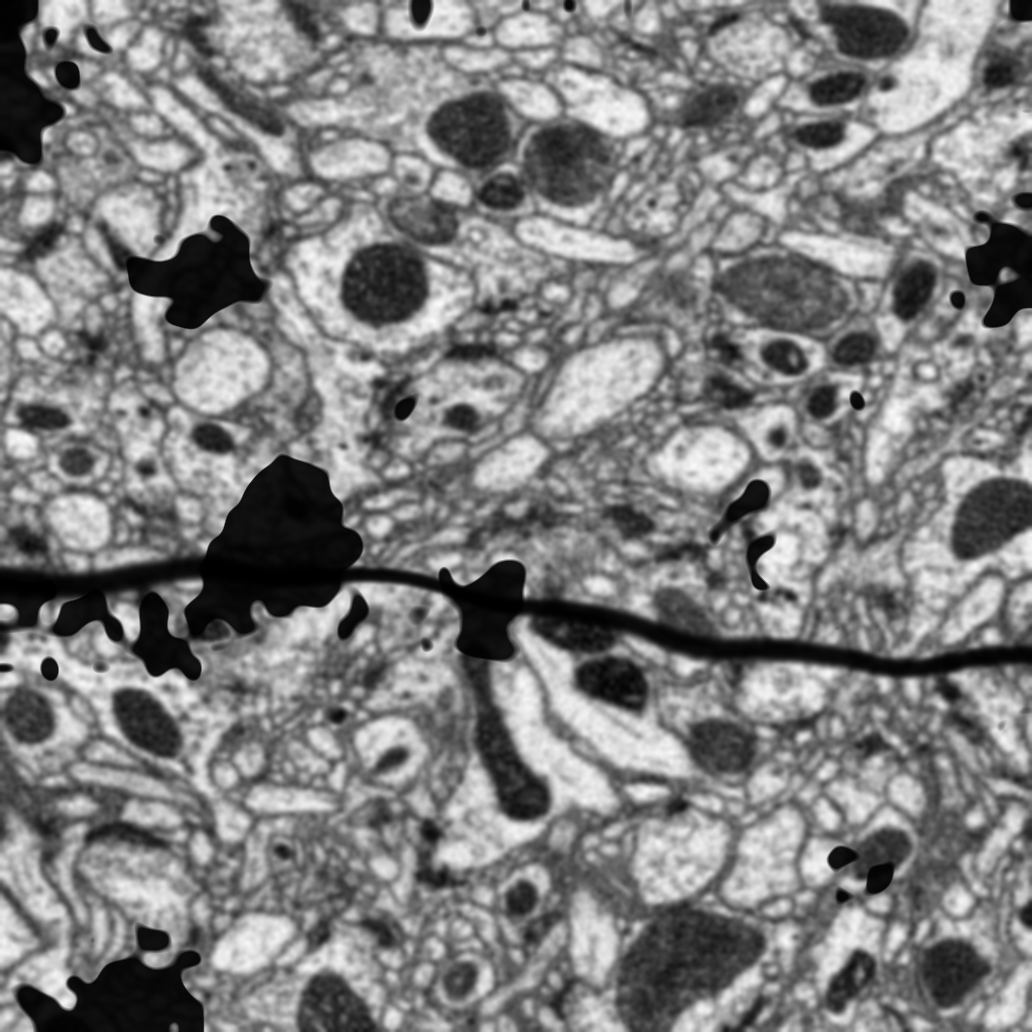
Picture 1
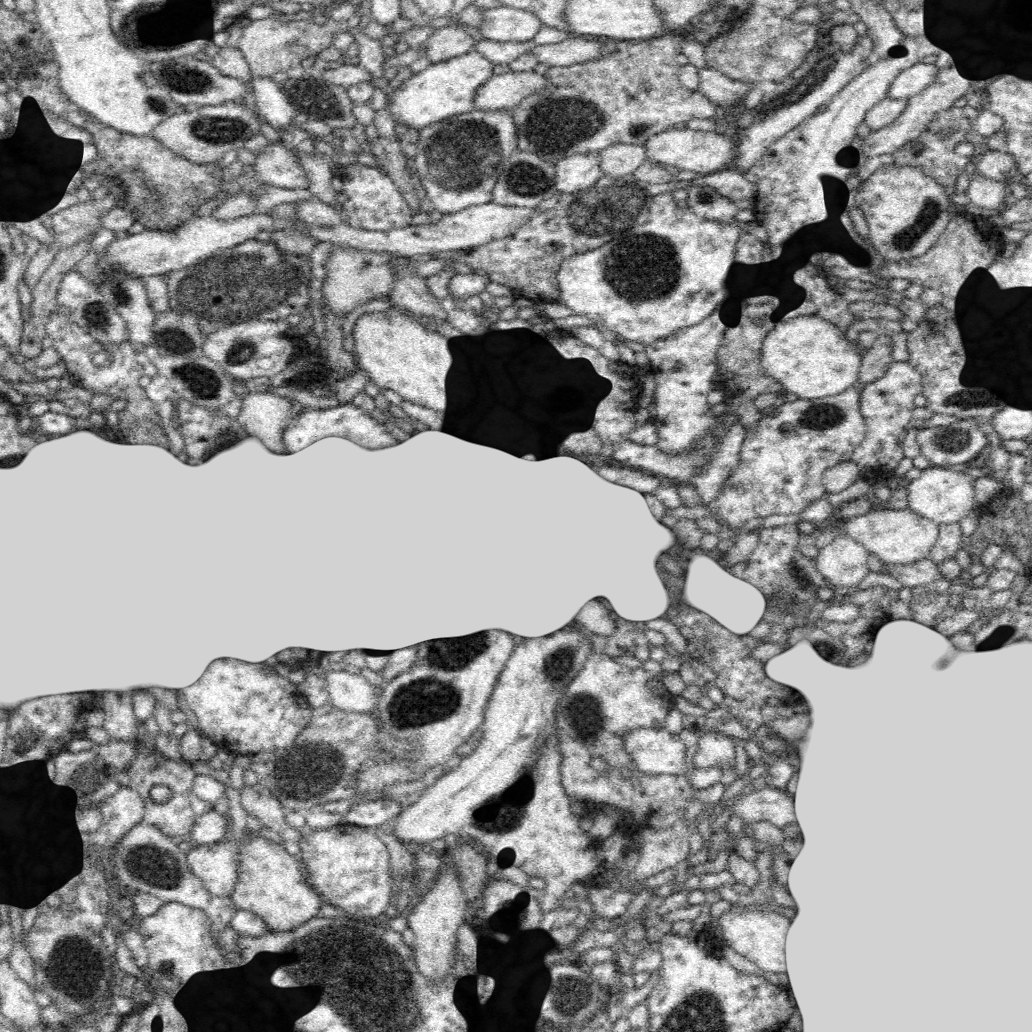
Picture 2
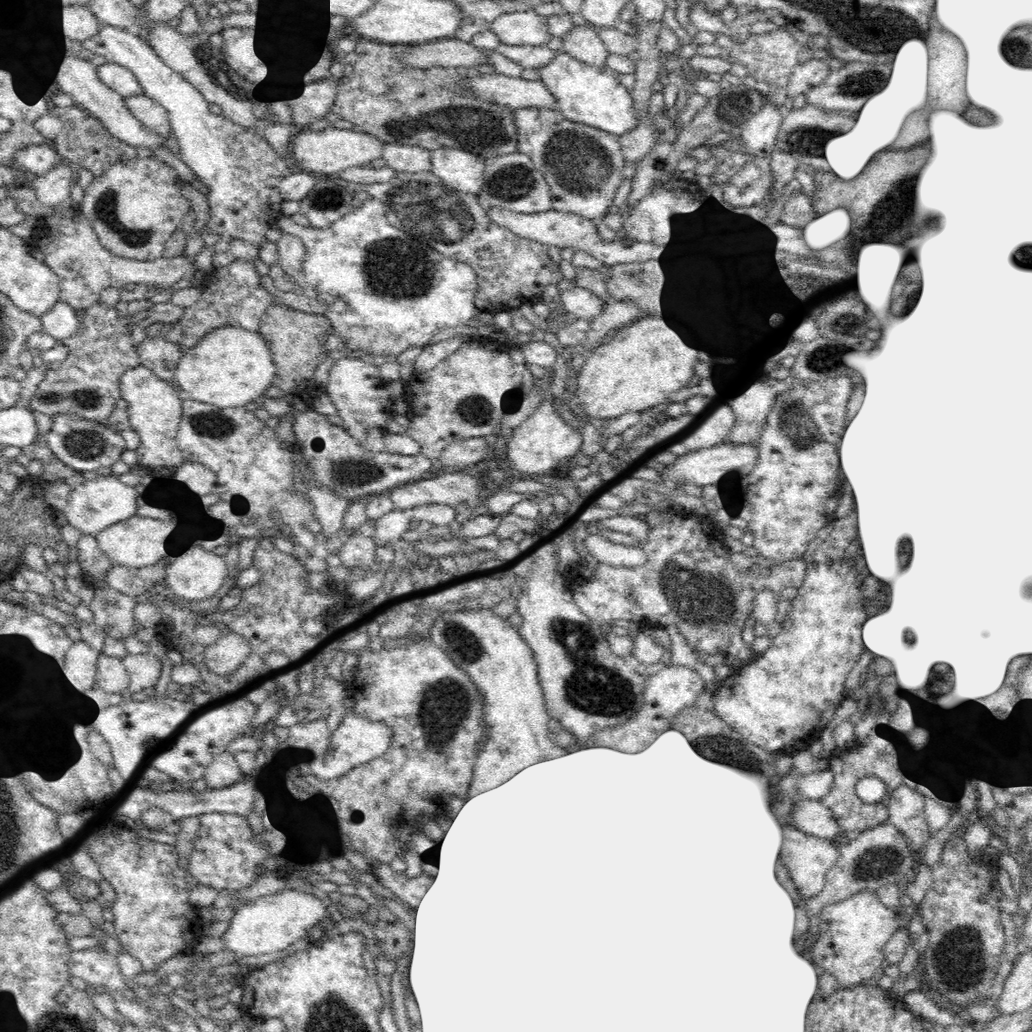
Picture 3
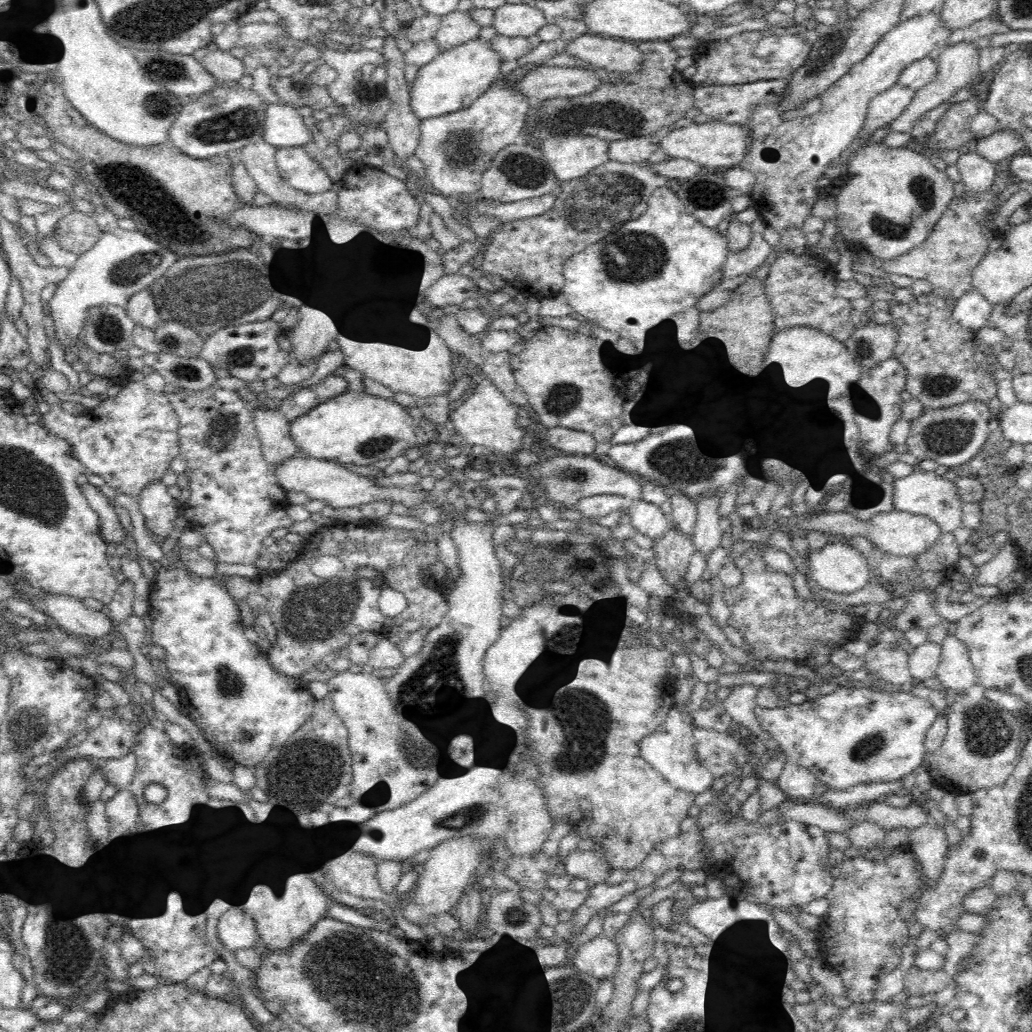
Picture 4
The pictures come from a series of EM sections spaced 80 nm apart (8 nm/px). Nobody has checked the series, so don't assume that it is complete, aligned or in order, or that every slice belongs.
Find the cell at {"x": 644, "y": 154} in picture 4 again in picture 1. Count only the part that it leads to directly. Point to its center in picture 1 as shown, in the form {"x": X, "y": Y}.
{"x": 415, "y": 174}

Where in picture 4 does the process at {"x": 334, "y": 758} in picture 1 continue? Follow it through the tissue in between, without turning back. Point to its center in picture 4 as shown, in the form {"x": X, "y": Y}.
{"x": 718, "y": 753}

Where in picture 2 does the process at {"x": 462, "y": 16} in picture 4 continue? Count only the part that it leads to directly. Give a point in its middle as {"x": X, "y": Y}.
{"x": 449, "y": 43}

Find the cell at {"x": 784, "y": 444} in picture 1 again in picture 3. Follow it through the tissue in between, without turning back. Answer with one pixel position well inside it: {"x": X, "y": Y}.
{"x": 751, "y": 401}

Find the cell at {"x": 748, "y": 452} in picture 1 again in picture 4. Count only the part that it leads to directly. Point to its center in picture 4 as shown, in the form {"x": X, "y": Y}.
{"x": 355, "y": 429}

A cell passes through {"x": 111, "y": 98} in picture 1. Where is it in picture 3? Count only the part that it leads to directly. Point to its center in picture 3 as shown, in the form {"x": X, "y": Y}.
{"x": 119, "y": 80}

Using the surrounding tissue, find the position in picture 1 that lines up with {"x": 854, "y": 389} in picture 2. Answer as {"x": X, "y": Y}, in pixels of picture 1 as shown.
{"x": 176, "y": 406}

